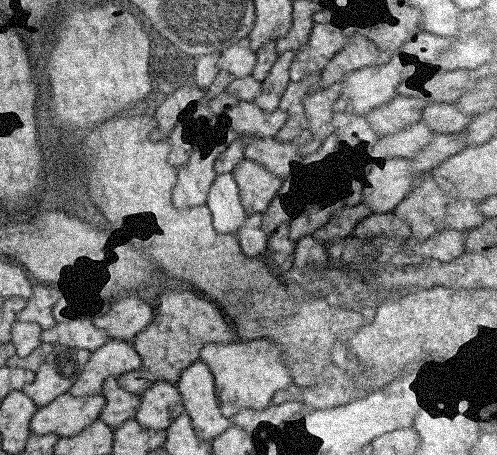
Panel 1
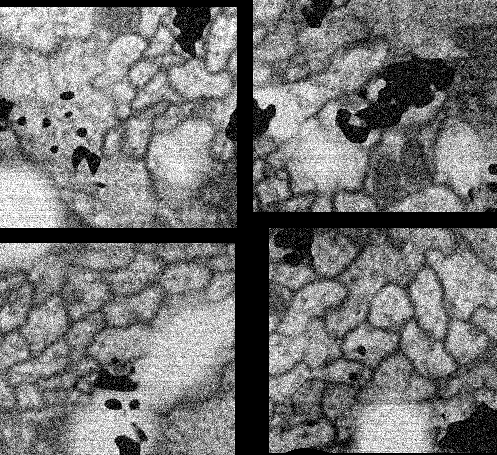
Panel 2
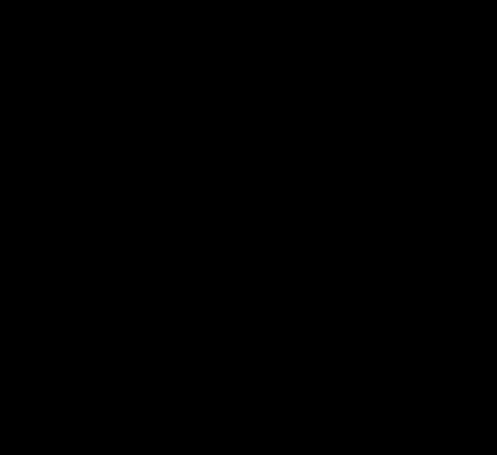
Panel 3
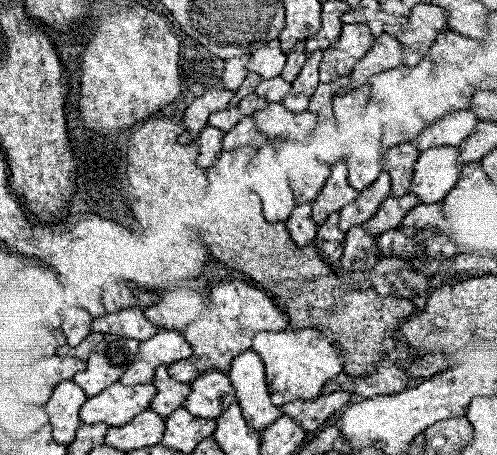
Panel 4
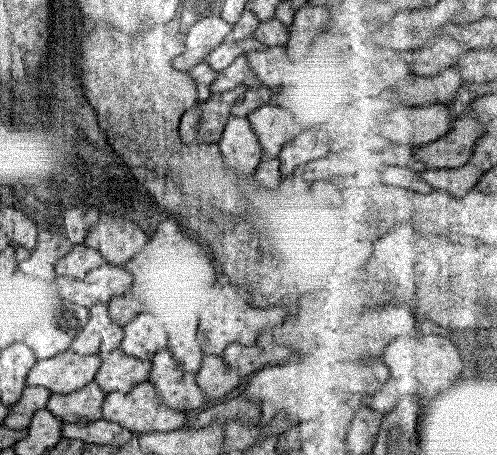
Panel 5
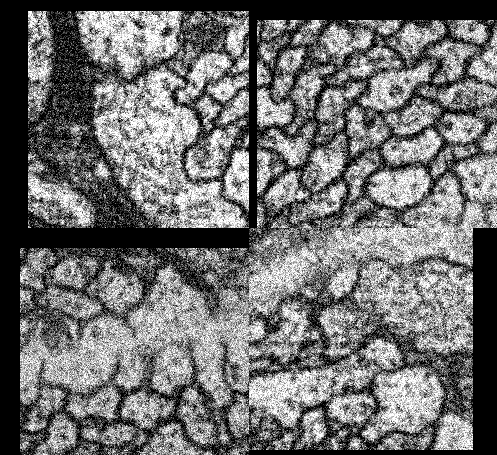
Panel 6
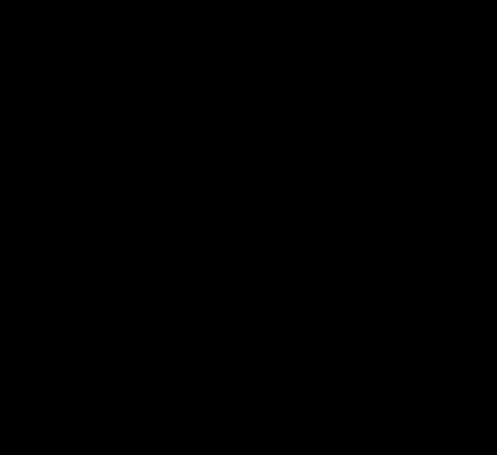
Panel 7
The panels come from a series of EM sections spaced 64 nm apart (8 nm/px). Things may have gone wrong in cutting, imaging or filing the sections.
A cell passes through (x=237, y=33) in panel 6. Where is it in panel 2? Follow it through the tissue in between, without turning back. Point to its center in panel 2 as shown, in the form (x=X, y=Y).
(x=150, y=15)

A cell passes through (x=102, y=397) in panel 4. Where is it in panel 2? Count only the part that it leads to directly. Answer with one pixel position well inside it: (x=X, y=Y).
(x=275, y=355)

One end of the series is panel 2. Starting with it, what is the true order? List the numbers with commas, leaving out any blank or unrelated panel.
2, 5, 6, 1, 4

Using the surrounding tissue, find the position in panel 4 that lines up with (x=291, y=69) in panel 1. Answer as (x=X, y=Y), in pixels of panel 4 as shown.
(x=320, y=70)

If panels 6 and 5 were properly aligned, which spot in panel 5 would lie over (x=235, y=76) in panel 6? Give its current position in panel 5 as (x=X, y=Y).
(x=231, y=43)

